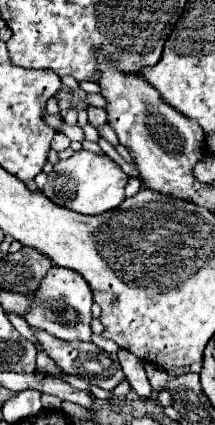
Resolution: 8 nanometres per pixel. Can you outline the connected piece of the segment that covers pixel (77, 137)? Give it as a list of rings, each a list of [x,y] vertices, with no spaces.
[[[64,123],[64,127],[60,127],[58,131],[64,133],[66,137],[70,137],[72,141],[84,141],[84,131],[82,131],[78,125],[68,125],[68,123]]]

